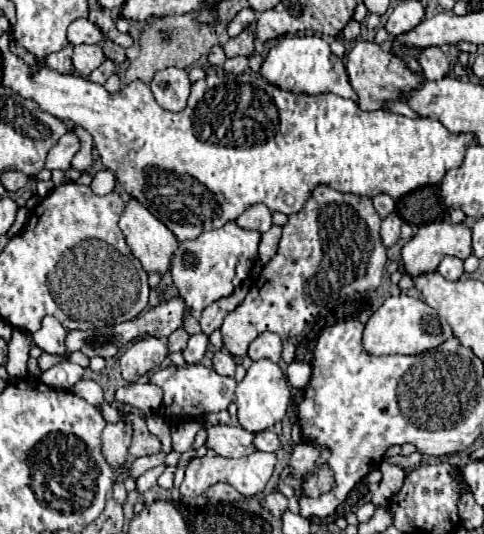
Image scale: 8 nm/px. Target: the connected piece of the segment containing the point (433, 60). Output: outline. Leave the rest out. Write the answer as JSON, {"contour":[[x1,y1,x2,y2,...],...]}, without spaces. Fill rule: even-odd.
{"contour":[[428,47,420,55,420,65,424,71,424,77,430,79,442,79,450,73,450,61,448,57,440,51,440,47]]}

